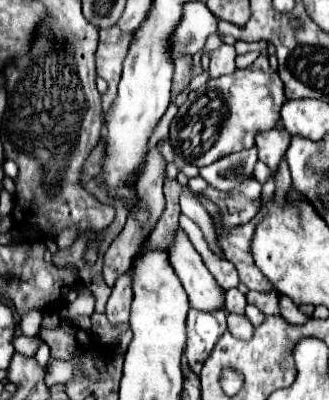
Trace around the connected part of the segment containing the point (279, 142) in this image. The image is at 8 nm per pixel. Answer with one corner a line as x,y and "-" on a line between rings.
279,128
259,132
255,136
255,146
259,148
259,160
265,162
273,172
277,170
283,154
289,146
289,138
291,138
291,134
287,134
285,130
279,130

